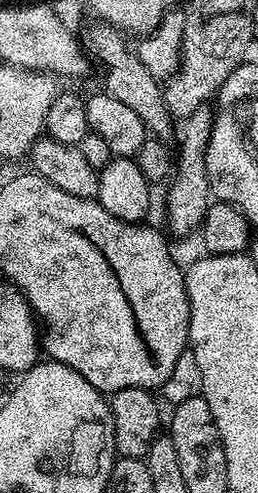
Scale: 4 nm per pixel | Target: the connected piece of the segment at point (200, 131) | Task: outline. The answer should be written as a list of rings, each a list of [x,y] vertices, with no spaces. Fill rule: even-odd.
[[[200,108],[197,112],[193,112],[188,116],[188,118],[182,119],[181,125],[183,126],[180,128],[178,127],[177,130],[177,138],[179,134],[179,154],[177,150],[177,157],[174,159],[173,162],[173,173],[170,175],[169,181],[166,183],[167,186],[167,226],[169,229],[172,230],[173,233],[176,234],[177,237],[183,238],[186,236],[186,234],[191,234],[200,229],[203,224],[203,220],[206,216],[206,212],[208,209],[208,206],[213,202],[213,195],[211,192],[211,185],[209,184],[209,180],[207,179],[207,165],[205,164],[205,156],[207,155],[207,144],[209,142],[209,136],[211,135],[211,120],[212,120],[213,114],[210,109],[207,110],[207,108]]]

